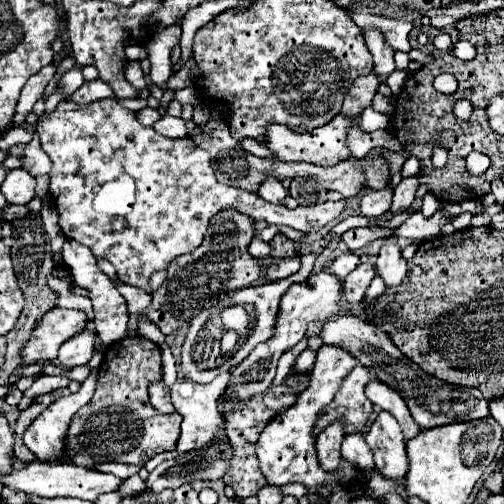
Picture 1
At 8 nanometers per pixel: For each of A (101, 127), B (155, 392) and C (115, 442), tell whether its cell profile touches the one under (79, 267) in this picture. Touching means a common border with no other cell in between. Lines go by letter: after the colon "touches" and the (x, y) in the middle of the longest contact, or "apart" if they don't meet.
A: touches (84, 245)
B: apart
C: touches (117, 341)

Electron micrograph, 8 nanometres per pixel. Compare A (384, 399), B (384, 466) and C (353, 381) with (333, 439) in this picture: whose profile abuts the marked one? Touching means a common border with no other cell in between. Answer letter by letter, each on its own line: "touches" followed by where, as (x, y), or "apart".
A: apart
B: apart
C: touches (329, 425)

